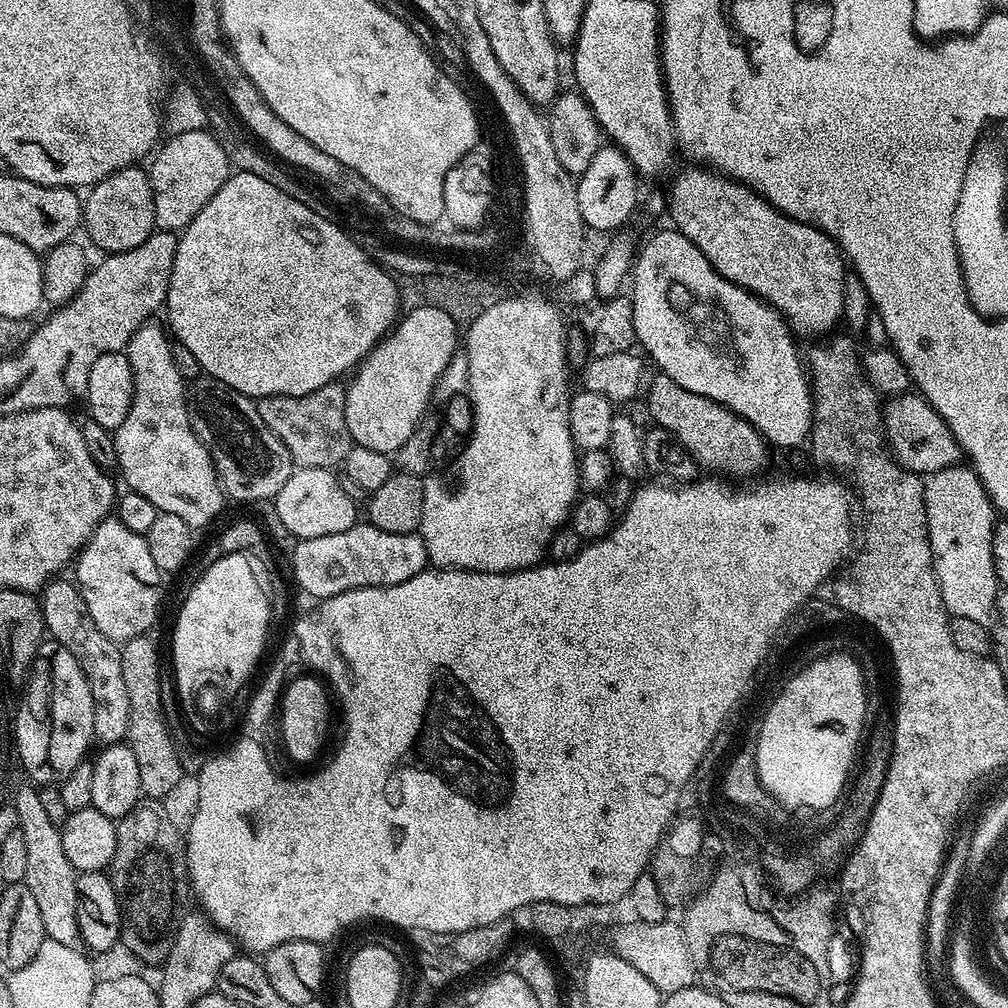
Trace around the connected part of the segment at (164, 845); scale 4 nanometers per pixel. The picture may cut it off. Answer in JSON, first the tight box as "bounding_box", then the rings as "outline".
{"bounding_box":[110,806,189,965],"outline":[[[137,806],[116,821],[116,845],[110,865],[112,885],[120,903],[120,939],[144,964],[163,965],[180,929],[180,903],[189,899],[186,840],[168,816],[156,808]]]}

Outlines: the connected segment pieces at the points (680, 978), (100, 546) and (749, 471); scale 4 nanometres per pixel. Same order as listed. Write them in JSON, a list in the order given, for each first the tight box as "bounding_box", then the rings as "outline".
[{"bounding_box":[612,919,697,994],"outline":[[[637,919],[634,924],[624,922],[615,929],[612,940],[615,951],[638,970],[638,974],[646,974],[650,982],[662,994],[677,992],[683,988],[691,988],[697,983],[696,967],[690,958],[690,946],[686,946],[686,934],[679,923],[671,924],[671,919],[650,922]]]},{"bounding_box":[74,518,162,642],"outline":[[[117,518],[102,521],[84,543],[74,561],[75,583],[94,618],[94,626],[106,638],[123,642],[151,633],[152,623],[160,612],[160,579],[162,573],[154,566],[150,546],[143,535],[127,528]]]},{"bounding_box":[646,374,768,478],"outline":[[[656,374],[650,380],[646,384],[646,412],[649,417],[652,415],[651,423],[670,433],[688,451],[693,461],[696,459],[702,467],[708,468],[704,470],[709,473],[723,474],[728,478],[752,478],[760,474],[755,472],[762,471],[768,460],[768,452],[764,449],[766,441],[750,422],[743,420],[726,406],[678,386],[674,378]]]}]

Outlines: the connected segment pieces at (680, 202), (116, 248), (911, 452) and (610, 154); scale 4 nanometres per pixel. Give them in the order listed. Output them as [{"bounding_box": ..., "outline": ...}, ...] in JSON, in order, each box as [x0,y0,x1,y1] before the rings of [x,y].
[{"bounding_box":[666,166,844,338],"outline":[[[692,166],[676,176],[672,193],[667,193],[666,208],[672,211],[675,231],[681,232],[712,263],[712,269],[745,293],[772,305],[797,337],[820,338],[831,333],[844,315],[844,279],[840,275],[840,254],[835,240],[812,224],[798,222],[773,208],[753,188],[747,188],[731,176],[704,166]]]},{"bounding_box":[82,167,157,253],"outline":[[[143,167],[123,168],[87,189],[82,200],[82,228],[101,248],[101,253],[125,252],[142,246],[157,231],[154,218],[152,177]]]},{"bounding_box":[882,390,962,474],"outline":[[[909,390],[896,394],[883,405],[882,419],[886,443],[898,463],[906,470],[929,474],[944,467],[959,465],[962,460],[960,443],[952,436],[946,422],[923,396]]]},{"bounding_box":[576,146,638,233],"outline":[[[601,146],[590,166],[586,166],[586,170],[576,180],[578,208],[586,228],[594,233],[612,232],[622,227],[636,208],[636,180],[638,173],[622,149]]]}]

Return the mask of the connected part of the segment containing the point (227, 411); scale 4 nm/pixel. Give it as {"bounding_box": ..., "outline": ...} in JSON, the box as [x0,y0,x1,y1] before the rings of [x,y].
{"bounding_box":[187,378,294,501],"outline":[[[200,378],[187,389],[188,417],[194,434],[206,446],[216,467],[216,476],[225,497],[236,500],[271,501],[286,486],[294,465],[290,450],[262,422],[256,409],[256,400],[238,394],[230,386],[211,378]]]}

